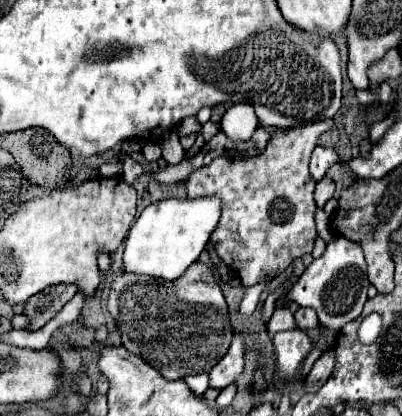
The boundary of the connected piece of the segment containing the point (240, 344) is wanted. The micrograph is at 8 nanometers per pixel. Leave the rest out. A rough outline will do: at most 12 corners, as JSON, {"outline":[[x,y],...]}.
{"outline":[[234,335],[226,357],[210,371],[210,387],[224,389],[244,371],[244,341]]}

